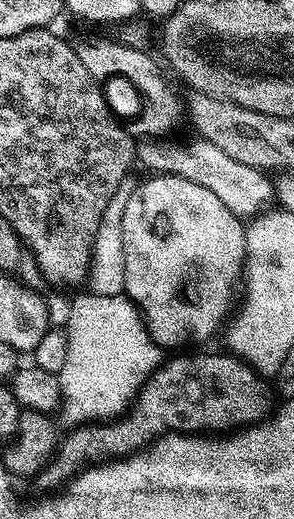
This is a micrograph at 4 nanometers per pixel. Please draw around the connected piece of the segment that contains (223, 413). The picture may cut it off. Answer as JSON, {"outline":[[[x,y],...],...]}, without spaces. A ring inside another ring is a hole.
{"outline":[[[205,352],[202,356],[181,356],[185,354],[177,354],[174,360],[166,359],[164,363],[158,366],[152,375],[146,379],[146,382],[140,388],[131,407],[124,414],[118,415],[116,418],[106,419],[104,422],[85,422],[77,428],[74,432],[64,433],[63,439],[60,441],[59,447],[52,460],[37,473],[35,483],[41,488],[55,488],[51,490],[60,489],[62,486],[68,485],[82,470],[88,469],[90,466],[100,465],[102,462],[117,461],[122,458],[128,458],[144,449],[146,446],[153,444],[155,440],[166,434],[233,434],[238,430],[245,430],[250,426],[262,423],[274,411],[275,403],[273,404],[273,396],[275,397],[275,388],[272,383],[252,364],[241,359],[240,355],[233,354],[233,356],[220,356],[217,352]]]}

